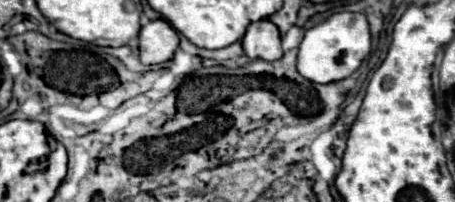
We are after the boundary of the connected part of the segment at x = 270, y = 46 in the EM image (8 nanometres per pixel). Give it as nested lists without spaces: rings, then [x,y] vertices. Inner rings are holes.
[[[270,20],[252,22],[242,38],[242,48],[248,58],[260,58],[274,62],[282,56],[278,28]]]

